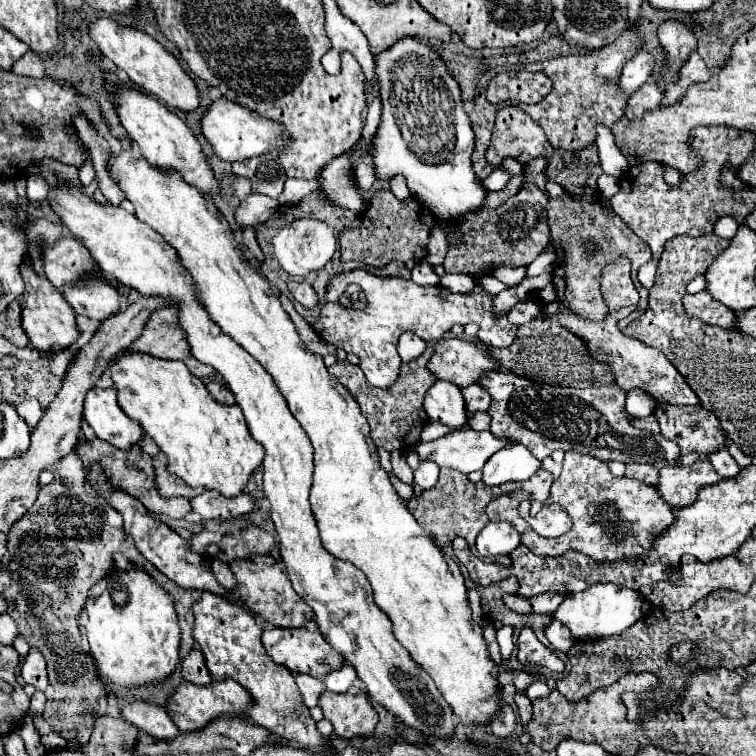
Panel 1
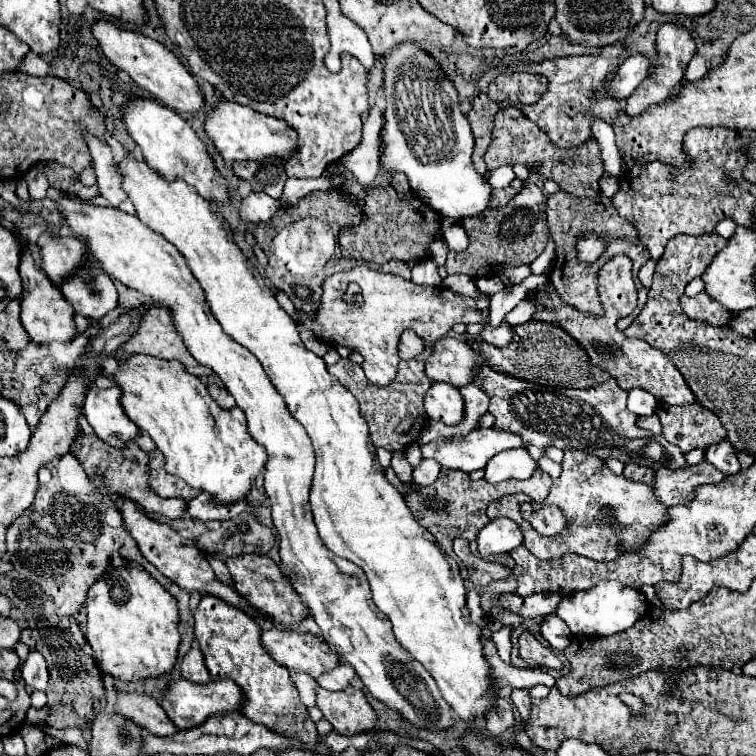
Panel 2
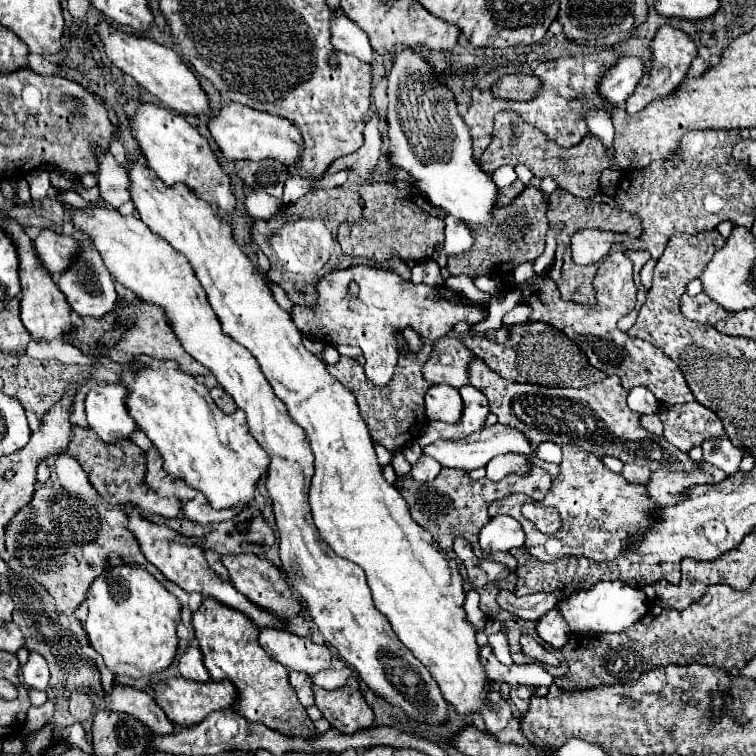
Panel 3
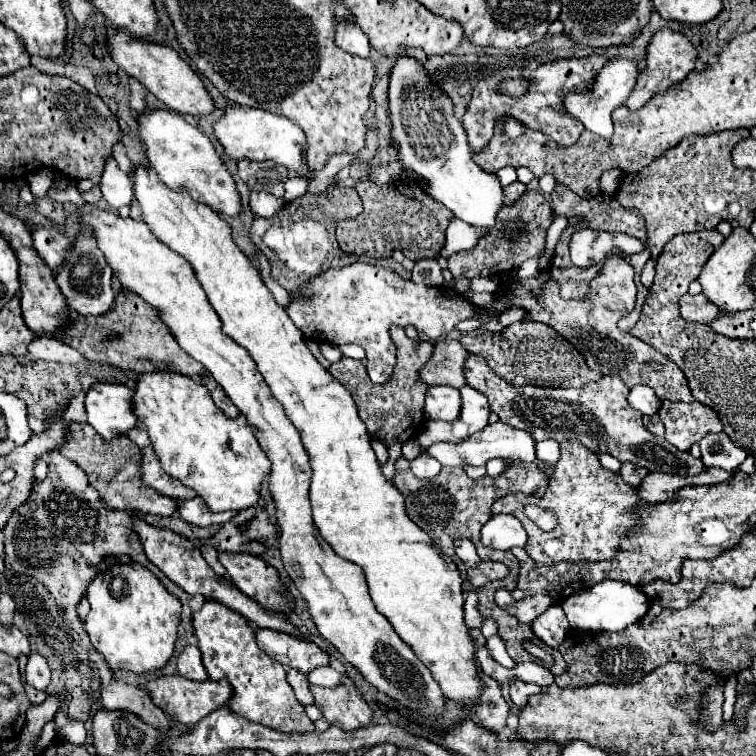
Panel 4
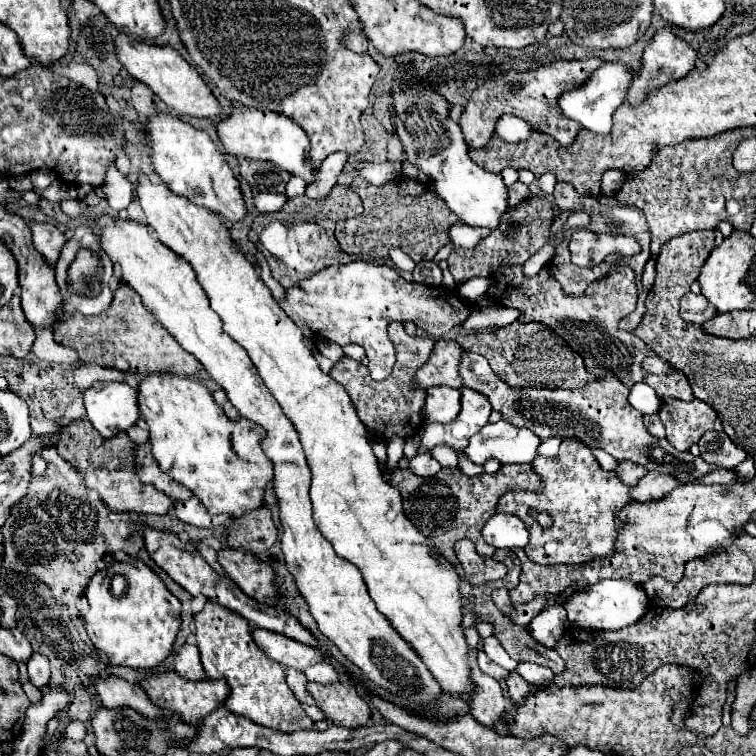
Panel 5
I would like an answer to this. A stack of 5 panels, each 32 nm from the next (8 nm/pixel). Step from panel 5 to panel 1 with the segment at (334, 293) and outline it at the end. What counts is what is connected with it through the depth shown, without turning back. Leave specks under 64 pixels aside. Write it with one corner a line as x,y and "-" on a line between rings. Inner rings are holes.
352,270
332,278
326,304
322,306
320,320
312,326
318,336
324,336
326,342
342,348
348,354
360,358
360,368
366,374
368,382
376,388
390,388
400,374
400,358
396,344
402,332
414,332
424,342
438,342
446,330
454,324
476,322
480,326
478,340
492,348
506,348
514,342
518,326
508,322
508,312
500,314
500,320
494,316
494,296
476,284
468,294
454,294
448,288
436,286
418,286
412,280
404,278
380,278
368,270
-
356,282
362,286
368,306
366,310
346,310
340,306
338,298
344,294
346,286

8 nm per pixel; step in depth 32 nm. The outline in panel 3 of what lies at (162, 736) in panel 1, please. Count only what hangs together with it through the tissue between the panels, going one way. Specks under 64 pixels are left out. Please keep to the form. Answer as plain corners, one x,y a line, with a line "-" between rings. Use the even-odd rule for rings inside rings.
114,686
112,696
106,696
106,704
114,712
124,712
138,722
142,722
152,732
166,736
174,732
174,724
166,718
164,710
156,704
156,700
148,692
140,692
134,688

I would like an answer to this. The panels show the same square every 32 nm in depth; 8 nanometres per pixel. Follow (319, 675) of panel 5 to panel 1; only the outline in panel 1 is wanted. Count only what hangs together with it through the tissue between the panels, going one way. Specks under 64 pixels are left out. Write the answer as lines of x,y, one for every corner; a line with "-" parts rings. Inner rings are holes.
344,664
340,670
328,674
322,682
332,692
348,692
348,688
354,684
354,680
356,680
356,670
350,664

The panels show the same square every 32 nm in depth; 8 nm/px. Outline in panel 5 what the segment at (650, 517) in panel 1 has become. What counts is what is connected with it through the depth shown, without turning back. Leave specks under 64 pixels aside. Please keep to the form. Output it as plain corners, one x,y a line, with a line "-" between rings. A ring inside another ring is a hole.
564,440
564,458
556,458
556,474
540,474
544,480
542,492
508,492
504,494
498,504
496,512
506,512
518,516
528,532
530,542
526,544
524,552
528,558
536,564
580,564
594,558
606,558
614,552
620,520
616,520
616,514
632,504
630,488
622,484
622,480
614,472
606,472
596,462
592,450
580,440
-
534,506
544,512
552,512
554,526
544,530
526,516
526,510

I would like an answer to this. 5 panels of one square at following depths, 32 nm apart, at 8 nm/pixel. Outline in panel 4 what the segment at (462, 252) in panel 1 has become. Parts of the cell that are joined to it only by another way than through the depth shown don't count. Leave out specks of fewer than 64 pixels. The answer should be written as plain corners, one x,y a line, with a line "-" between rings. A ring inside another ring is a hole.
526,190
512,206
504,206
498,212
496,224
492,228
488,228
488,232
484,236
478,238
478,244
472,250
458,252
448,258
448,270
452,272
454,278
496,276
502,270
504,272
514,270
524,260
534,258
544,252
546,230
550,224
552,224
552,212
550,212
548,198
544,198
542,192
538,192
538,190

